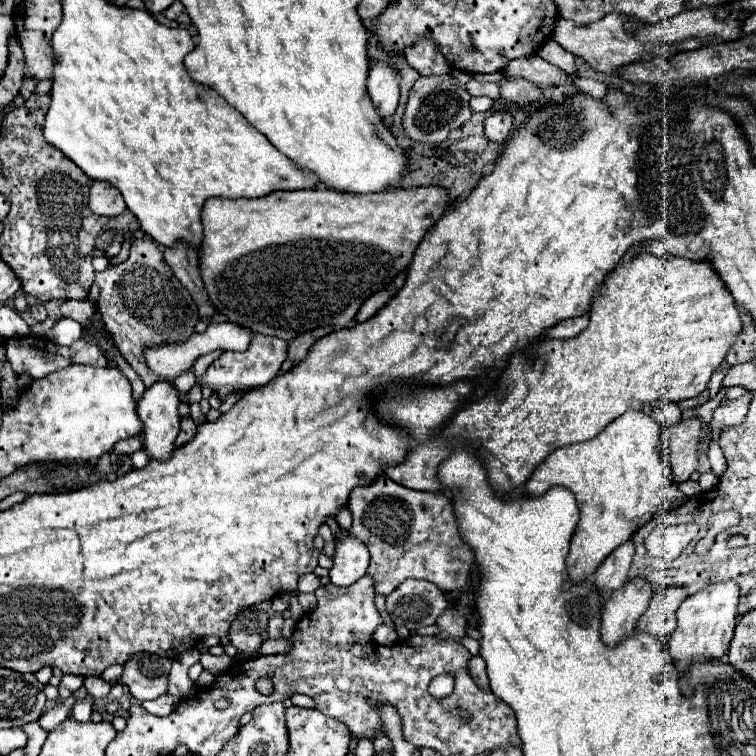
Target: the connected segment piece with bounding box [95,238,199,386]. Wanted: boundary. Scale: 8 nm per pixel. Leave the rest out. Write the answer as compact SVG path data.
M151 238L135 240L129 258L121 264L109 264L103 272L97 272L95 284L101 290L99 302L95 304L97 314L105 324L109 338L141 376L145 386L151 386L153 380L157 380L159 376L147 372L141 348L143 344L163 344L171 340L183 340L183 336L191 336L199 320L199 312L191 294L175 278L171 266L163 258L161 246Z

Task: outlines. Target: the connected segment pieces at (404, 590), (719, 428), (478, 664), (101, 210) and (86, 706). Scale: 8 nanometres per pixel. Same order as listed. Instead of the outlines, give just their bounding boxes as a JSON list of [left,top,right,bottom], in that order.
[[387,580,449,630],[709,396,751,432],[467,656,489,690],[89,182,127,216],[73,700,91,722]]

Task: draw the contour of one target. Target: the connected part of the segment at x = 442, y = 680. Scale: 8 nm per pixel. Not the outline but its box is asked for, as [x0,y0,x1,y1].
[429,674,454,698]

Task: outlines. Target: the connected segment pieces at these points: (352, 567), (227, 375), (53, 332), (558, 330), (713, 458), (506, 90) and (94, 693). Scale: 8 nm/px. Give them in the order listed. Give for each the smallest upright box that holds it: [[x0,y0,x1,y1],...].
[[329,528,369,586],[199,334,287,400],[47,318,83,344],[543,314,589,338],[707,440,725,478],[501,80,541,106],[85,676,111,700]]

